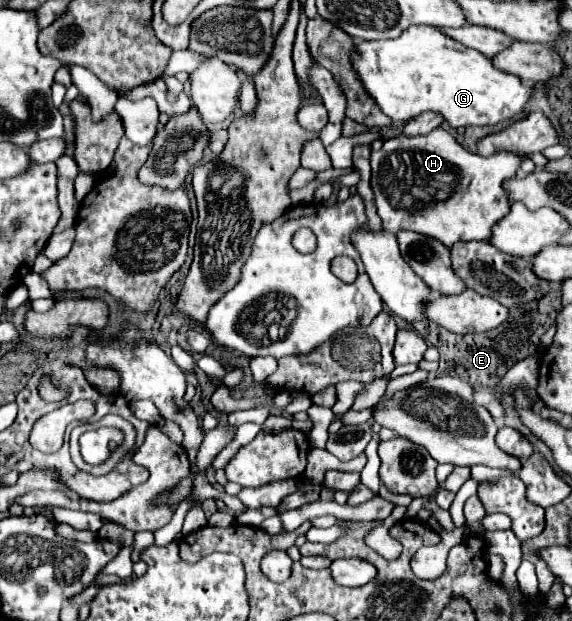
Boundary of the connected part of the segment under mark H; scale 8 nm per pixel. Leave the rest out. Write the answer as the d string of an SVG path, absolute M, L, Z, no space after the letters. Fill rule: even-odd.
M435 128L427 136L411 138L399 134L395 138L389 138L379 152L371 154L371 186L375 192L375 204L383 220L383 228L393 234L399 230L427 234L429 238L443 242L447 248L451 248L455 242L489 240L495 222L499 222L499 218L509 212L509 200L503 190L503 180L513 178L519 164L521 156L511 152L497 152L489 158L473 154L443 128Z

